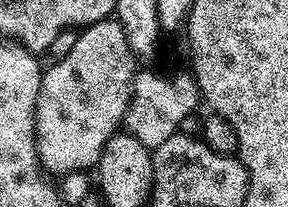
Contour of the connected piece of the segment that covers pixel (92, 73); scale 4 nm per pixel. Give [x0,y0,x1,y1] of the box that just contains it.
[34,19,136,174]

